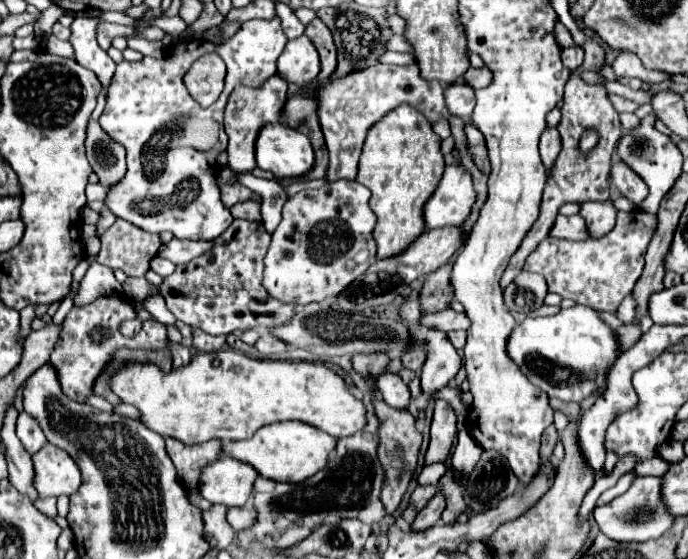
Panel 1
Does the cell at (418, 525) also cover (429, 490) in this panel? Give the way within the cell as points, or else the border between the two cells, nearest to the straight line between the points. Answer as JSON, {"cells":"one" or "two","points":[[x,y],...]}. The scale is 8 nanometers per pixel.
{"cells":"two","points":[[410,525],[412,524],[412,521],[415,520],[415,518],[417,517],[417,514],[438,494],[438,492]]}

